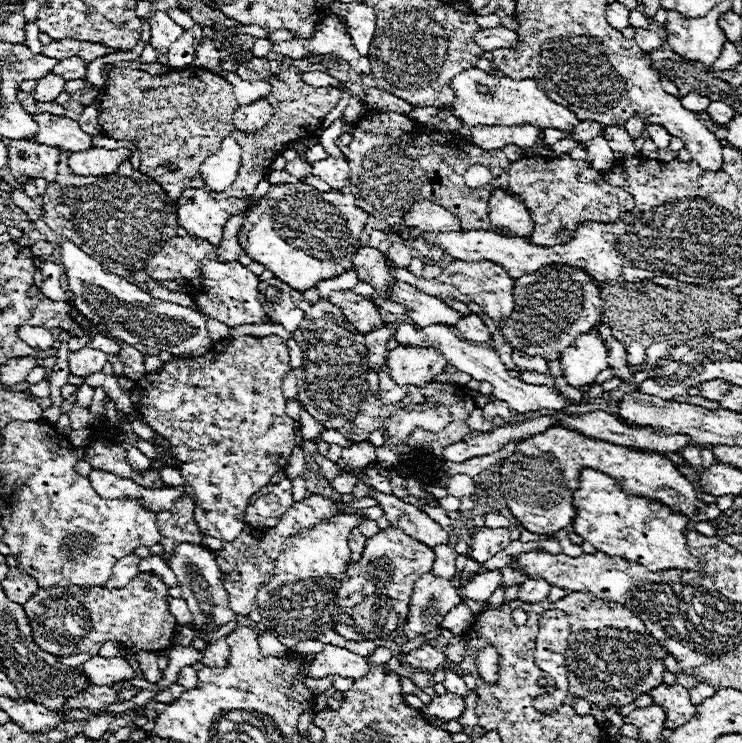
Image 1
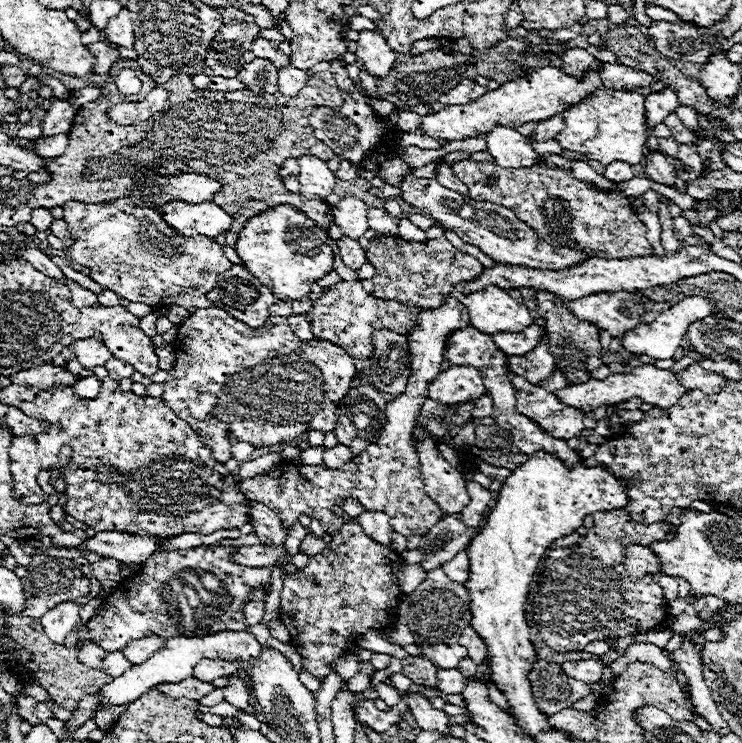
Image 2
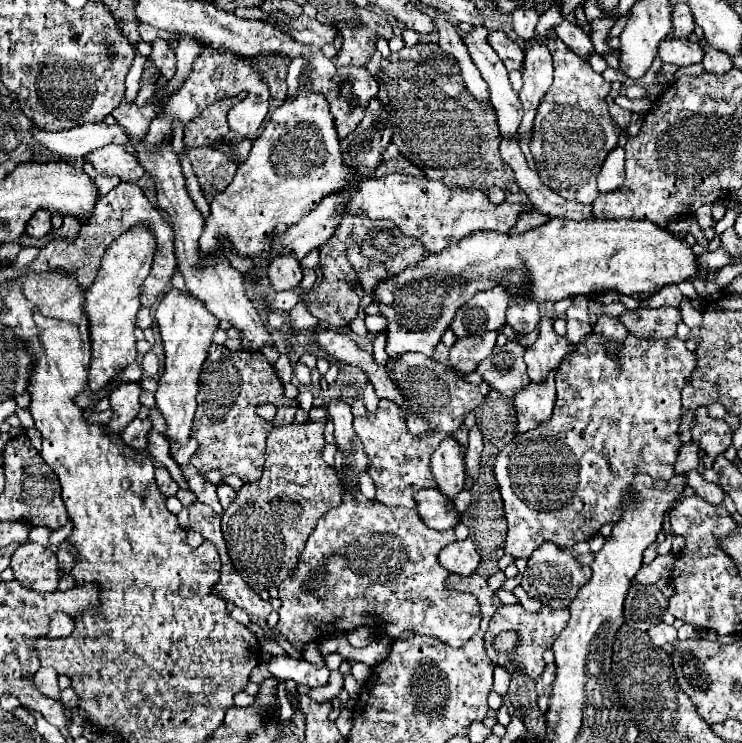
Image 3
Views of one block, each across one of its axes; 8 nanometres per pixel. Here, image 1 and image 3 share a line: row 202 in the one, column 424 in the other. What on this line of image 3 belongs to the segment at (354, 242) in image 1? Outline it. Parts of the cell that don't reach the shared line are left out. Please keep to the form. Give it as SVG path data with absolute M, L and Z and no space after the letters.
M550 218L546 224L522 232L477 231L464 236L464 240L444 248L438 254L428 254L418 264L404 268L394 274L388 272L374 290L374 302L380 304L380 316L388 320L386 324L386 352L388 358L396 360L404 352L422 352L432 358L436 344L442 334L450 328L450 322L460 306L464 306L476 292L490 290L494 286L504 286L510 296L528 296L536 302L558 302L574 296L592 296L618 292L634 298L650 298L660 288L670 284L680 284L692 280L700 272L698 256L684 238L676 238L666 228L658 228L650 220L568 220Z

